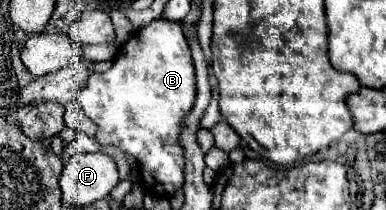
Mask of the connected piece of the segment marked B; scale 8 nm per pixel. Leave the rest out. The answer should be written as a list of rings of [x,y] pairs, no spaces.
[[[157,18],[129,38],[107,72],[89,76],[77,100],[99,126],[95,140],[131,152],[139,162],[145,190],[165,194],[183,186],[185,160],[177,144],[177,132],[181,132],[181,116],[193,106],[193,96],[193,60],[181,24]]]

